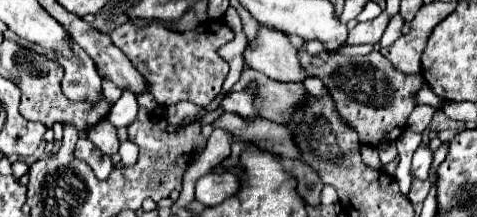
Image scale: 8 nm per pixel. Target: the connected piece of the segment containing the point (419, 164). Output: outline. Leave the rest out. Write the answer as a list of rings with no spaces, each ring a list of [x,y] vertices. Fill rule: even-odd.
[[[427,141],[419,145],[419,149],[413,155],[413,163],[411,163],[411,177],[415,179],[429,179],[429,167],[433,161],[433,153],[427,147]]]

